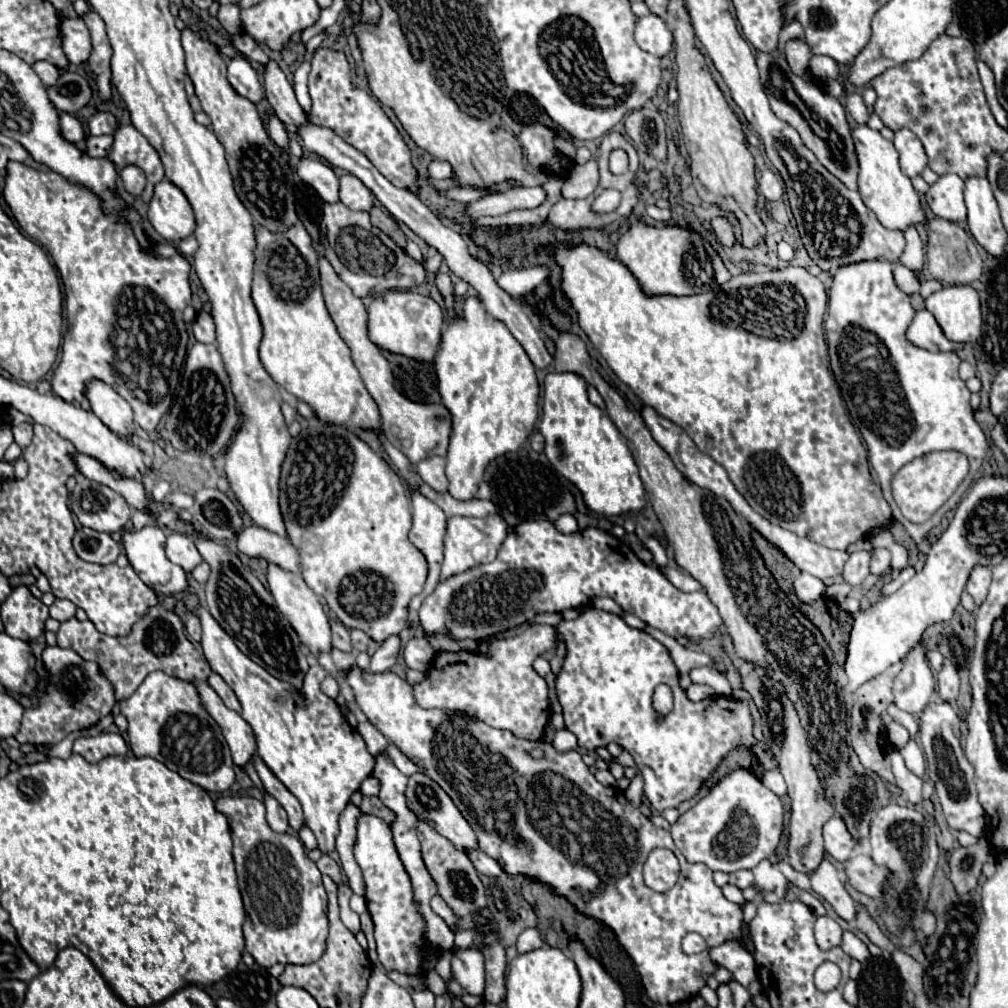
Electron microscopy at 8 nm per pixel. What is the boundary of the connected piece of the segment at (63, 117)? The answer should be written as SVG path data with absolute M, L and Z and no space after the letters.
M60 112L60 128L62 128L62 134L64 134L64 138L68 142L78 144L80 140L86 138L86 132L84 132L82 122L76 116L68 114L68 112Z

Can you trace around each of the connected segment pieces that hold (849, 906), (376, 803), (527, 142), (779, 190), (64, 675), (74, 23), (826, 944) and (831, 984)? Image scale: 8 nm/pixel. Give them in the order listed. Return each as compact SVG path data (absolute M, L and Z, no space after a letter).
M824 856L820 866L816 870L812 870L810 882L812 882L812 890L816 894L820 894L824 900L828 900L840 918L850 922L856 916L854 900L850 898L848 890L844 888L840 874L838 874L836 866L828 860L828 856Z
M364 796L360 810L362 810L362 814L374 814L388 824L394 820L392 812L388 808L384 808L384 804L380 804L380 798L376 798L376 796Z
M530 124L520 134L518 140L522 148L526 150L526 156L534 168L546 166L548 170L556 174L564 174L564 170L570 166L568 160L558 156L554 148L554 132L546 128L544 124Z
M764 170L762 176L760 176L760 182L758 182L758 184L760 184L760 192L762 192L770 202L780 200L782 194L784 194L782 184L780 184L778 176L776 176L772 170Z
M48 646L42 658L50 670L50 684L38 706L24 712L20 732L16 734L20 744L58 744L70 732L88 728L110 714L114 706L114 690L100 674L98 664L86 662L76 652L58 646Z
M64 18L60 30L62 30L62 48L68 60L74 66L88 62L88 56L92 52L92 42L90 42L90 32L84 20L82 18Z
M818 916L814 932L816 932L816 942L822 950L830 950L834 946L840 946L842 942L842 928L830 916Z
M826 962L816 970L816 988L818 990L822 992L834 990L838 982L840 982L840 970L832 962Z

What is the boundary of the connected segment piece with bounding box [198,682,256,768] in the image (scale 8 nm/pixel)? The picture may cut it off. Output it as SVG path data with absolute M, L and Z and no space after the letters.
M198 682L198 692L204 700L204 708L208 708L208 714L220 724L224 738L230 746L234 764L246 768L246 764L256 754L256 738L252 726L238 712L226 708L220 696L216 696L216 692L212 692L212 688L208 688L206 682Z

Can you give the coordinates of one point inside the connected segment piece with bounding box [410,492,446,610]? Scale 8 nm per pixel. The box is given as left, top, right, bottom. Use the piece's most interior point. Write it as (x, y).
(428, 521)

